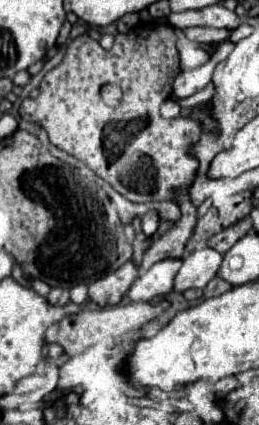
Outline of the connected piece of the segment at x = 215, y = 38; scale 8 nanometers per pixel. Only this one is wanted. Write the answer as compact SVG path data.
M193 27L187 29L185 35L201 45L211 45L211 43L221 43L231 35L231 29L211 29L211 27Z

